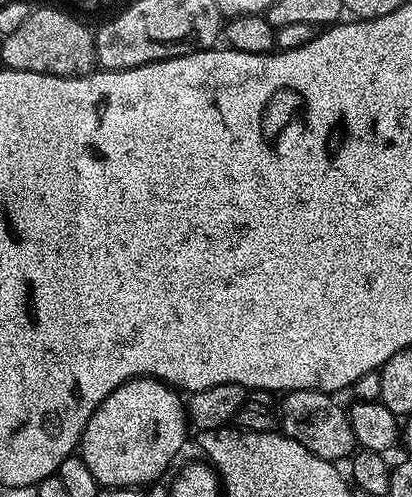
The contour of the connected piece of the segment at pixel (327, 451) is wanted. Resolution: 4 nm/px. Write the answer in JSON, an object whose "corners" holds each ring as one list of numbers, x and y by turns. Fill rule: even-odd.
{"corners":[[292,389,286,394,287,397,283,402,277,405,277,421,281,426,281,432,285,437,291,437,297,443,301,443,301,447,305,447,309,451,313,451,313,455,317,455,326,461,334,461,343,463,348,460,356,452,355,436,353,435,353,427,351,419,346,408,342,409,334,400,332,394,323,393,319,389]]}

